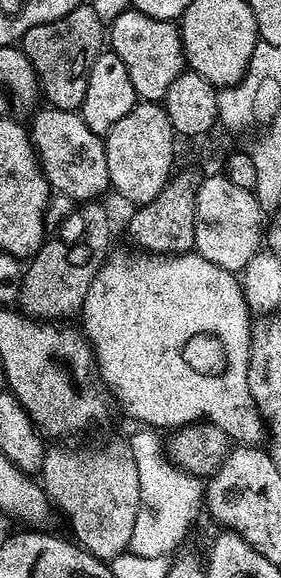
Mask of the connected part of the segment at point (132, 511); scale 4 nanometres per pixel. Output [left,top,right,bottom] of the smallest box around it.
[38,440,141,562]

